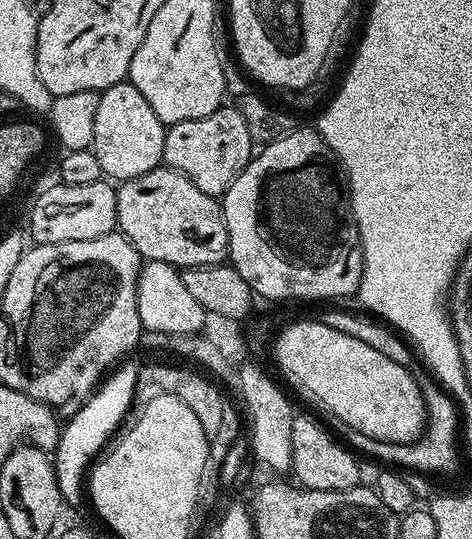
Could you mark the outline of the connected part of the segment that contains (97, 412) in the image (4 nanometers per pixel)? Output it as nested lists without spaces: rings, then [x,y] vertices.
[[[133,361],[118,364],[92,395],[76,410],[78,411],[62,426],[59,445],[53,452],[56,469],[56,483],[59,485],[64,504],[69,508],[85,499],[85,478],[92,464],[91,459],[110,442],[109,437],[116,431],[131,407],[136,387],[141,381],[141,368]]]

